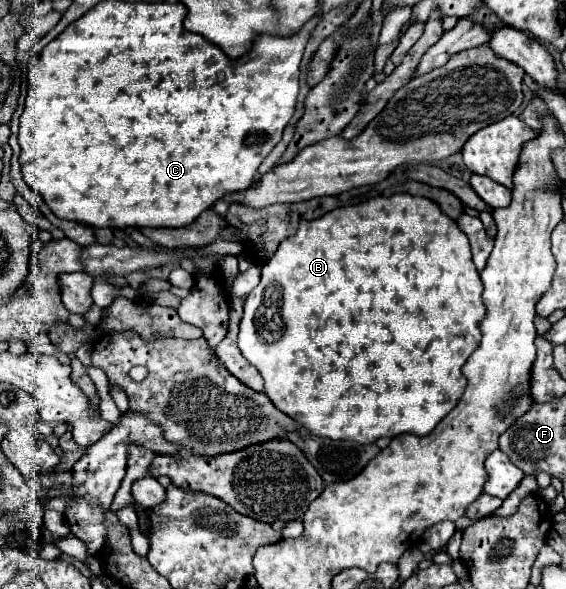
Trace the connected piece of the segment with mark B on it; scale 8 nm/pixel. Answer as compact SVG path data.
M393 194L389 198L377 196L365 204L335 208L311 222L303 220L295 236L289 236L279 244L277 252L261 268L259 286L253 288L253 292L245 300L245 312L239 330L239 350L263 376L265 394L271 398L271 402L315 436L325 436L331 440L353 440L359 444L373 444L381 436L395 438L405 432L427 436L437 426L437 422L457 404L459 396L465 390L465 376L461 374L461 366L479 346L479 322L483 322L485 318L485 304L481 300L481 292L483 284L471 260L467 234L463 234L457 224L451 222L451 218L447 218L439 210L439 206L435 206L435 202L423 196L409 194Z

